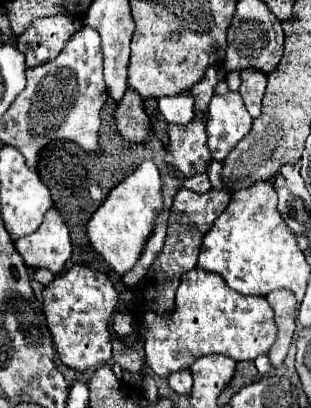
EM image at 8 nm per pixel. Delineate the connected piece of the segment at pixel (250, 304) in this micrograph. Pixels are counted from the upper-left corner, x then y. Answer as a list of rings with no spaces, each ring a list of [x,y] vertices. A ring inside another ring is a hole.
[[[191,269],[185,273],[175,293],[175,309],[161,315],[145,313],[141,317],[139,333],[143,337],[147,365],[153,373],[163,377],[181,369],[191,369],[199,357],[211,353],[221,353],[235,361],[255,361],[277,341],[273,309],[265,297],[241,295],[229,289],[219,273],[205,269]]]

